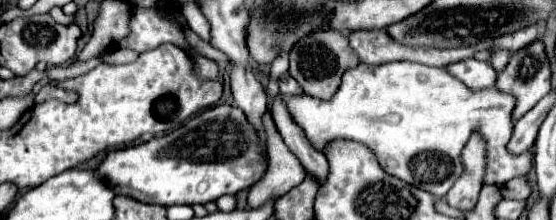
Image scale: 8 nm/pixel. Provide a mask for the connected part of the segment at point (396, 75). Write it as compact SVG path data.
M361 62L361 70L353 68L343 74L343 82L337 94L333 96L333 100L329 102L323 102L309 94L283 96L283 100L287 102L289 112L295 118L295 122L305 130L307 138L317 150L323 150L323 146L335 138L361 142L375 152L385 172L409 184L415 184L417 188L423 188L425 192L433 196L445 196L447 190L453 186L453 182L463 174L461 150L465 148L469 136L475 132L481 134L487 146L487 164L485 164L483 184L503 186L515 176L529 174L533 166L533 150L519 154L519 156L507 152L507 142L513 132L515 96L503 94L497 88L471 90L465 84L461 84L457 78L453 78L445 68L431 68L431 66L417 64L417 62L389 62L389 64L379 64L379 66L369 66Z

